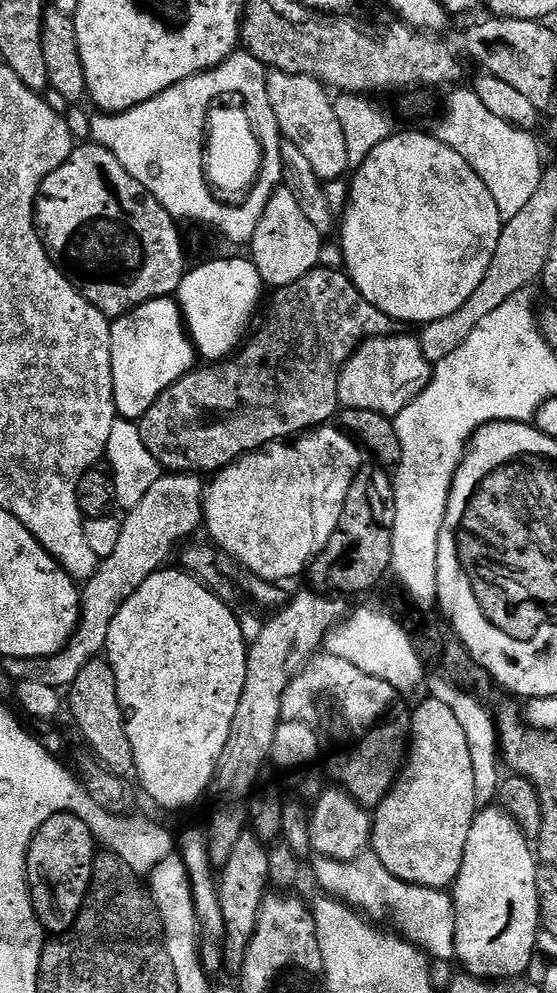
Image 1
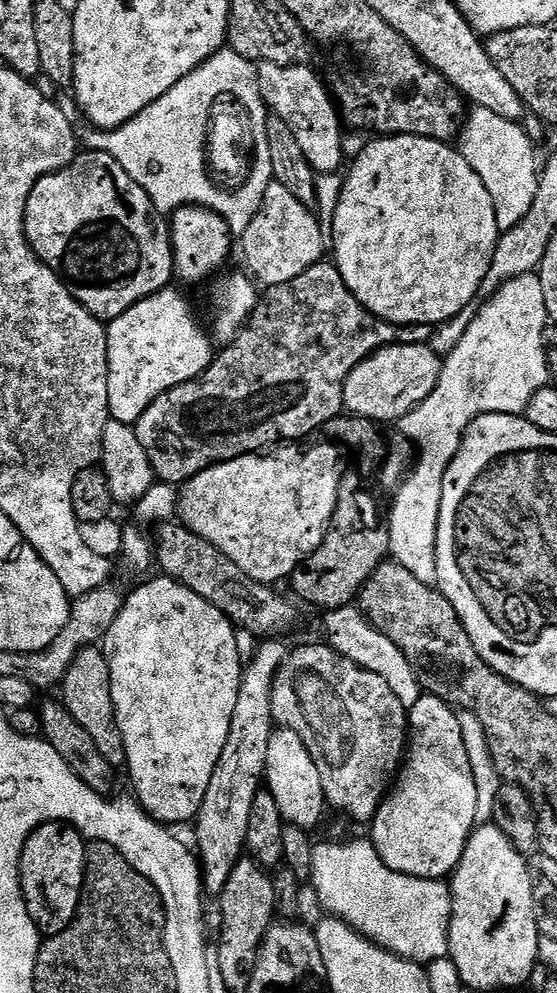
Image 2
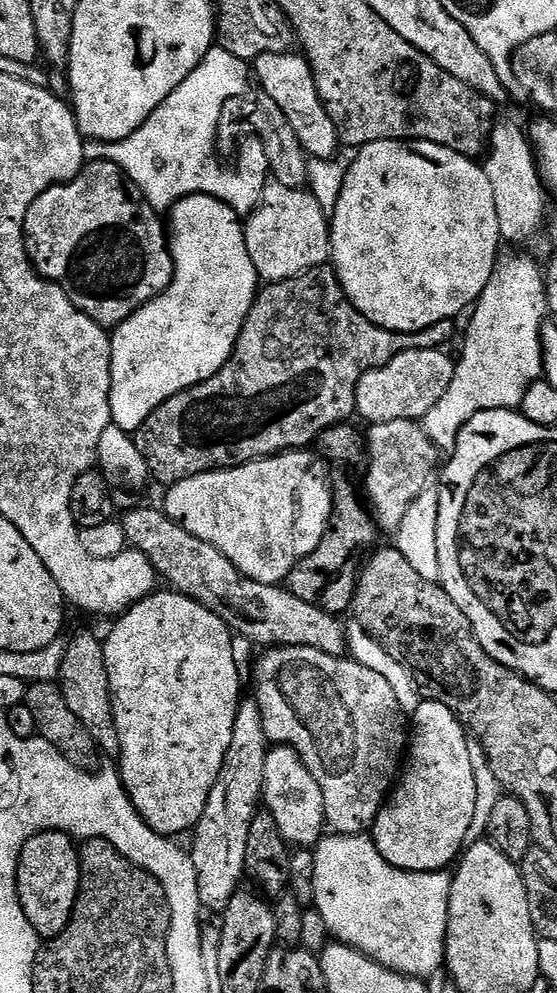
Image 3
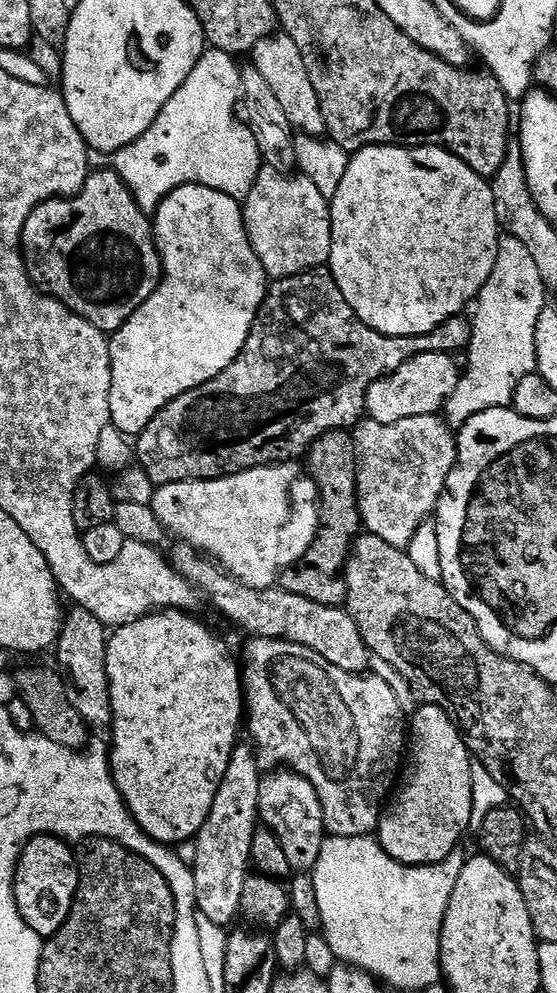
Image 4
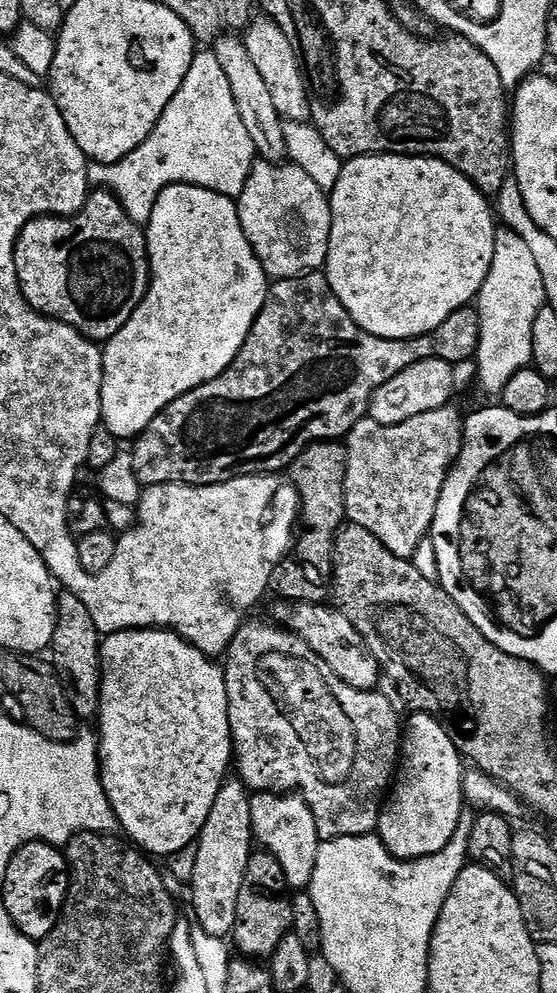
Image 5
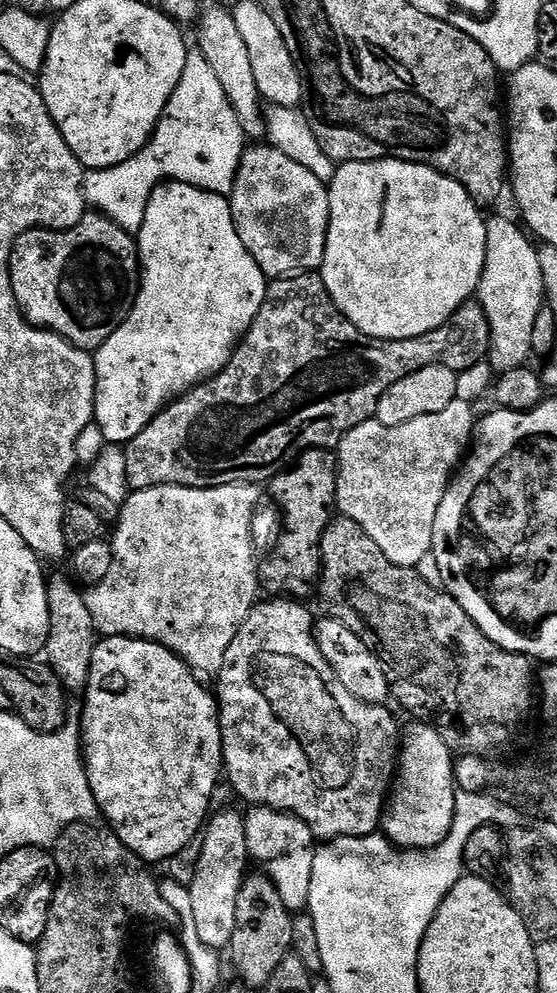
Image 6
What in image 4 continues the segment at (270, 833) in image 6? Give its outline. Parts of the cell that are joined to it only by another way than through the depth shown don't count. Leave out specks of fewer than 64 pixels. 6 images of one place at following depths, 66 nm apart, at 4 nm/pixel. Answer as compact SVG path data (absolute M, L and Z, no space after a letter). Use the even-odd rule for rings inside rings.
M272 770L260 781L258 794L260 807L259 823L268 828L282 844L286 854L286 862L297 873L311 873L318 862L318 854L322 854L322 846L326 839L324 819L322 818L322 802L318 802L318 794L306 778L291 770Z

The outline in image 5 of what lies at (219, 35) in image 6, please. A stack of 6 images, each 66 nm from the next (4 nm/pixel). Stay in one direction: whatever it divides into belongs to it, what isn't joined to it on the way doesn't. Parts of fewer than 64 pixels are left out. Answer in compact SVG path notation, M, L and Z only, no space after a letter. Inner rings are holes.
M225 34L215 41L214 51L218 62L222 62L222 70L226 70L226 78L230 78L230 90L234 90L234 107L246 125L246 131L250 133L250 142L254 142L257 157L271 164L285 163L288 160L285 121L274 107L270 90L266 87L262 74L258 74L254 61L250 59L250 50L246 50L239 35Z

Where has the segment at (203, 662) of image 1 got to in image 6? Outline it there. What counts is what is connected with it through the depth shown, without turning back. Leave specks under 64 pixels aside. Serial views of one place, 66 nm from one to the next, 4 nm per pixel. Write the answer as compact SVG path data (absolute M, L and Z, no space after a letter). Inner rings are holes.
M106 636L97 643L94 658L90 662L88 689L82 694L84 700L84 728L82 727L82 763L86 766L88 788L94 790L96 807L101 817L105 816L107 827L115 832L123 844L133 854L149 865L155 866L159 860L176 856L192 839L201 835L209 819L208 807L216 792L216 783L221 783L224 770L224 747L220 729L220 705L213 693L199 684L197 673L184 660L178 658L169 648L153 640L139 640L136 636Z

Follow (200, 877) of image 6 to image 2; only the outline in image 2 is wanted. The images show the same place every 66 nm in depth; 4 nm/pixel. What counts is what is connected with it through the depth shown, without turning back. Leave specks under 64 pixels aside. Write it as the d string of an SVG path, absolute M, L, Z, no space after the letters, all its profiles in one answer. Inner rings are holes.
M280 638L265 639L259 645L256 657L243 669L238 702L234 705L234 718L230 722L230 738L226 738L222 758L218 758L214 778L210 778L210 790L206 790L206 798L194 824L195 851L198 853L200 871L203 873L203 891L208 894L220 893L222 886L230 882L234 866L246 852L246 826L250 823L250 806L264 784L266 749L270 746L274 731L272 687L280 667L288 661L290 655L290 648L284 642Z

